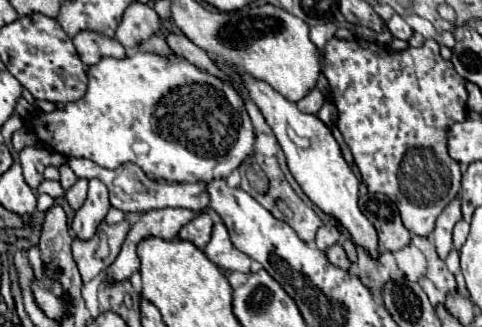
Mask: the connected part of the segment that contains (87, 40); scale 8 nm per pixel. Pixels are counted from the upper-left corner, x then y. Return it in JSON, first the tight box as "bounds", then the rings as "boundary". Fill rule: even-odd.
{"bounds":[73,32,125,66],"boundary":[[[95,32],[77,34],[73,38],[73,44],[75,44],[79,58],[85,66],[91,66],[105,56],[111,56],[111,58],[123,58],[125,56],[125,48],[115,38],[105,38],[105,36],[95,34]]]}

